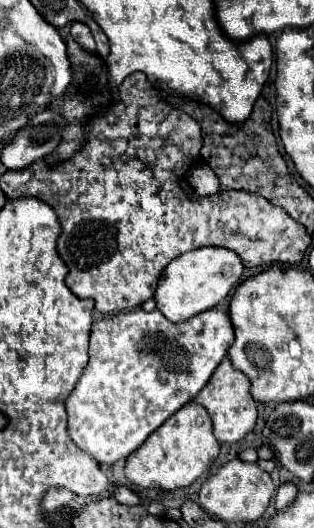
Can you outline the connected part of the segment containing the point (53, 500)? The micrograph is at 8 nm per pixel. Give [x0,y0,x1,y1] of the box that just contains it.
[40,488,76,512]

